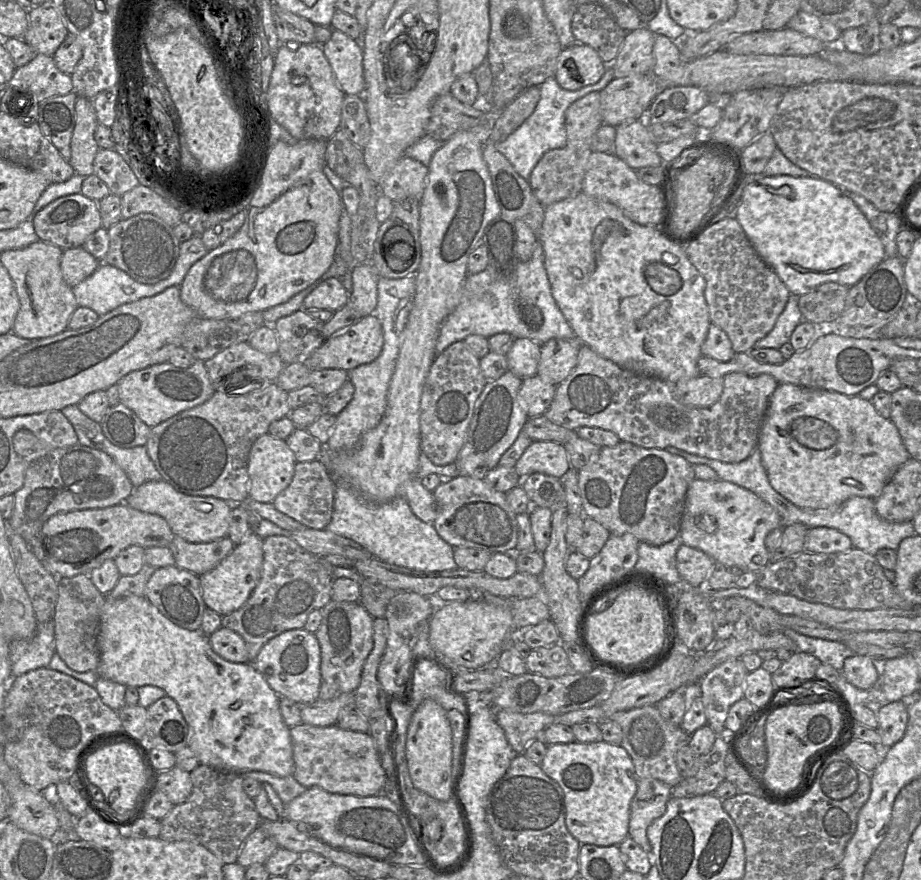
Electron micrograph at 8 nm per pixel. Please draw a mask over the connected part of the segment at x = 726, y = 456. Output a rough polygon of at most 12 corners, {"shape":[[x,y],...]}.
{"shape":[[581,344],[544,416],[723,463],[757,448],[773,377],[708,408]]}

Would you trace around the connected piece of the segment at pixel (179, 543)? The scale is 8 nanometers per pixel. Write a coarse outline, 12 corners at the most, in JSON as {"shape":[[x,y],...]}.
{"shape":[[174,536],[175,565],[198,577],[235,548],[227,536],[191,543]]}

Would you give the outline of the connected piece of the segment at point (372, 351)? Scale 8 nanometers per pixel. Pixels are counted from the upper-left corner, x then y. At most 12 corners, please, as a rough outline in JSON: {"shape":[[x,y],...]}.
{"shape":[[375,313],[327,338],[311,369],[350,371],[373,362],[384,344]]}

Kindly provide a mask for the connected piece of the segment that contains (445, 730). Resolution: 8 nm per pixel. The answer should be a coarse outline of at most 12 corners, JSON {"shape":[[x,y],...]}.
{"shape":[[426,699],[412,714],[406,763],[413,785],[452,799],[452,729]]}

